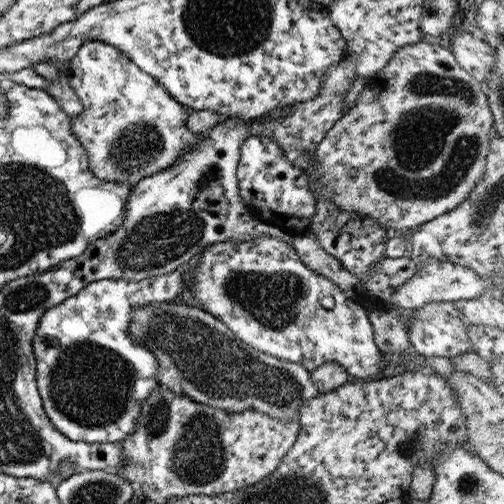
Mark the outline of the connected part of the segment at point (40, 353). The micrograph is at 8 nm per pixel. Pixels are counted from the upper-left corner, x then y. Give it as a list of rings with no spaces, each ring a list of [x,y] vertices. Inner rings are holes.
[[[182,269],[138,282],[134,280],[98,280],[88,284],[70,299],[44,312],[32,342],[36,359],[37,387],[42,407],[50,422],[74,442],[104,444],[120,443],[138,426],[142,403],[159,384],[158,361],[142,344],[134,344],[128,336],[130,311],[155,303],[183,303],[187,274]]]

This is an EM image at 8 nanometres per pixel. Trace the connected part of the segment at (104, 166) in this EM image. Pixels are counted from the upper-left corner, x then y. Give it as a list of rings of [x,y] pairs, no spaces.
[[[86,40],[69,60],[67,76],[83,104],[82,116],[71,118],[72,128],[77,139],[86,147],[89,170],[98,178],[118,181],[132,189],[147,176],[177,163],[203,137],[203,133],[192,132],[185,125],[194,112],[192,108],[180,104],[156,79],[106,41]]]

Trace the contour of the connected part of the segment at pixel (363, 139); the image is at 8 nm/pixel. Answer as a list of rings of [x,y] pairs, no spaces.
[[[420,40],[418,43],[403,46],[394,53],[392,60],[385,65],[380,74],[369,79],[367,87],[360,93],[354,108],[351,108],[346,116],[342,115],[340,120],[334,123],[334,126],[318,143],[315,154],[318,156],[322,166],[310,173],[310,190],[313,194],[313,186],[316,183],[320,183],[323,186],[321,195],[330,199],[340,210],[346,213],[366,215],[391,230],[412,228],[412,226],[418,226],[432,220],[435,216],[454,210],[463,200],[467,199],[469,192],[484,176],[487,156],[491,150],[493,132],[492,111],[490,110],[486,93],[482,89],[482,84],[466,70],[462,69],[449,48]]]

